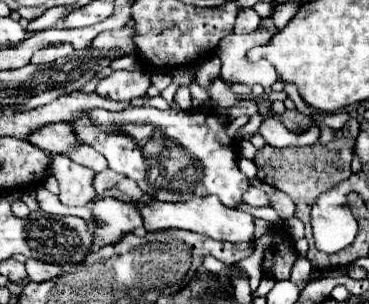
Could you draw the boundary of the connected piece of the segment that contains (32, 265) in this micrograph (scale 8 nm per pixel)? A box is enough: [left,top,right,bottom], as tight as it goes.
[24,258,62,282]

